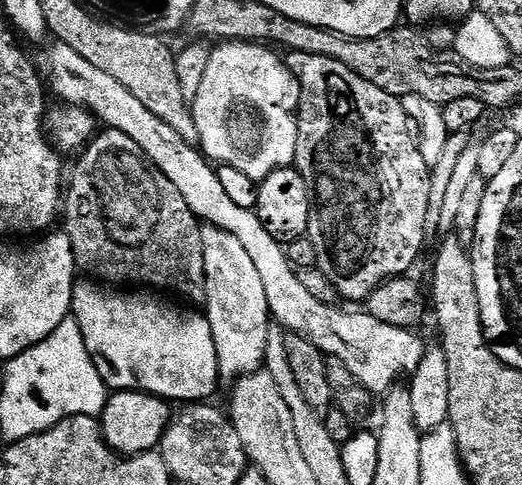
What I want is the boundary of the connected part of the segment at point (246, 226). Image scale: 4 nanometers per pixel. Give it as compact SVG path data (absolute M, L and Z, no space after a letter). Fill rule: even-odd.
M55 40L53 44L45 46L47 49L42 57L42 65L40 61L40 73L48 82L49 92L53 96L55 93L59 102L79 105L88 110L101 124L103 121L107 125L103 125L107 130L136 143L142 154L161 173L168 175L172 183L176 183L176 191L184 195L184 203L192 207L197 217L206 225L214 225L240 239L244 251L252 255L252 264L264 283L270 316L283 330L298 333L316 343L316 347L326 357L340 359L344 367L348 367L348 371L352 371L352 375L356 375L360 384L372 394L385 395L390 392L399 384L398 376L402 372L414 374L427 350L427 346L422 345L421 339L417 337L417 332L388 327L388 323L372 319L372 315L365 311L341 313L334 305L320 303L320 299L316 299L316 295L312 295L312 291L300 283L294 266L286 258L283 242L268 235L254 209L245 209L232 203L232 198L220 184L215 166L195 146L176 135L176 131L172 131L164 119L156 119L156 115L152 115L152 111L148 111L148 107L144 107L144 103L140 103L140 99L136 99L128 87L116 83L116 79L100 71L100 67L88 63L84 55L72 51L68 43Z

